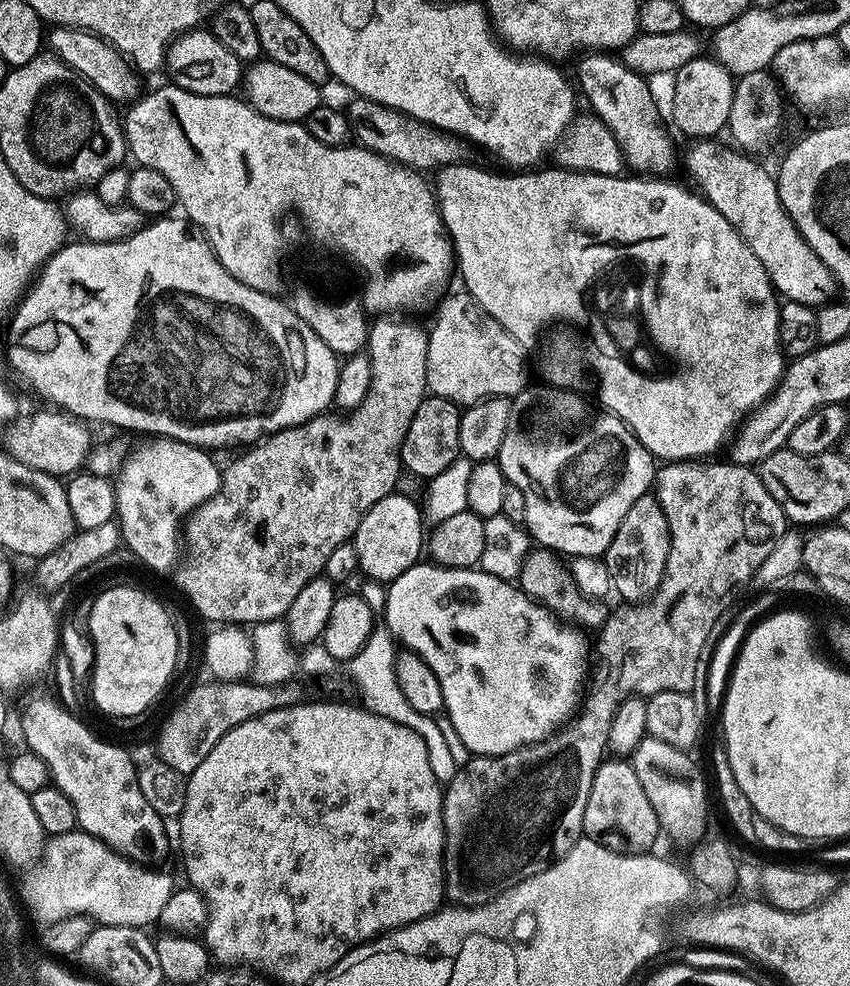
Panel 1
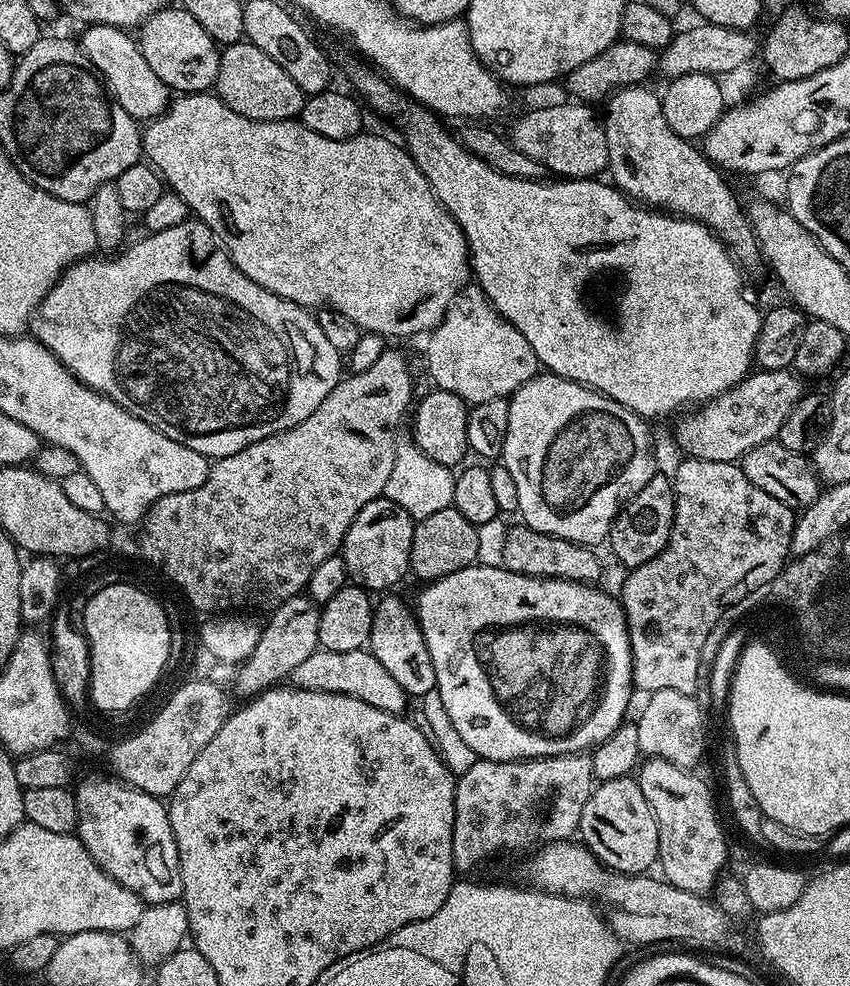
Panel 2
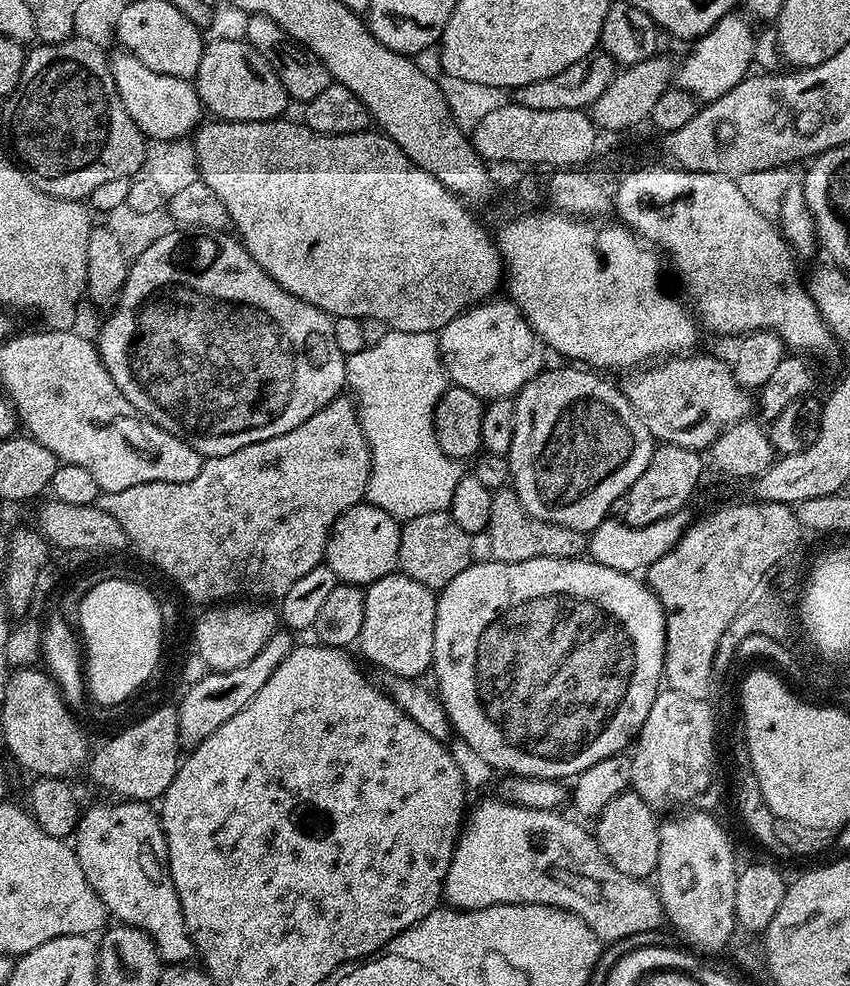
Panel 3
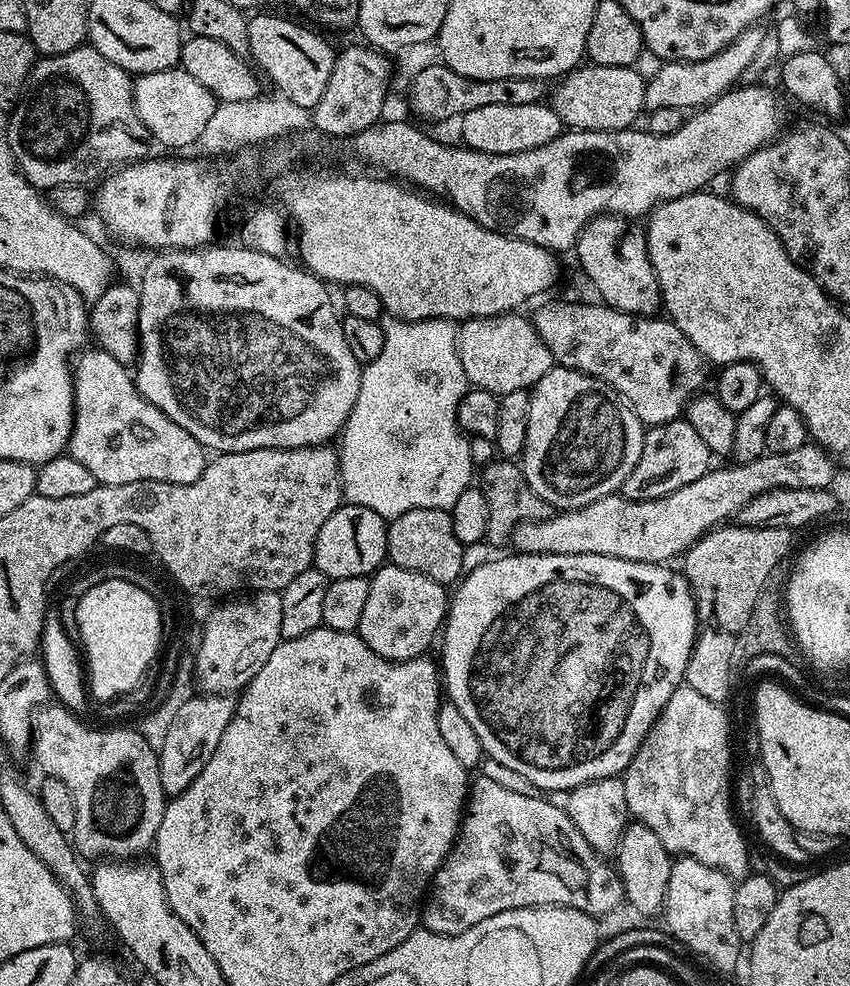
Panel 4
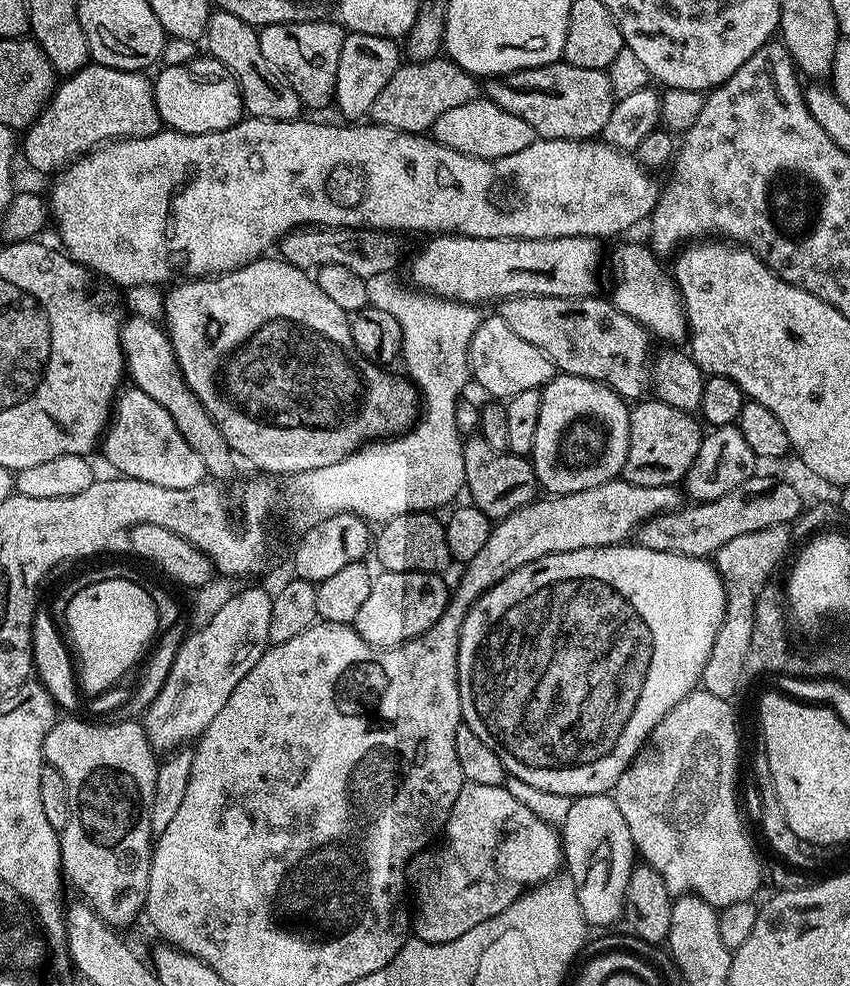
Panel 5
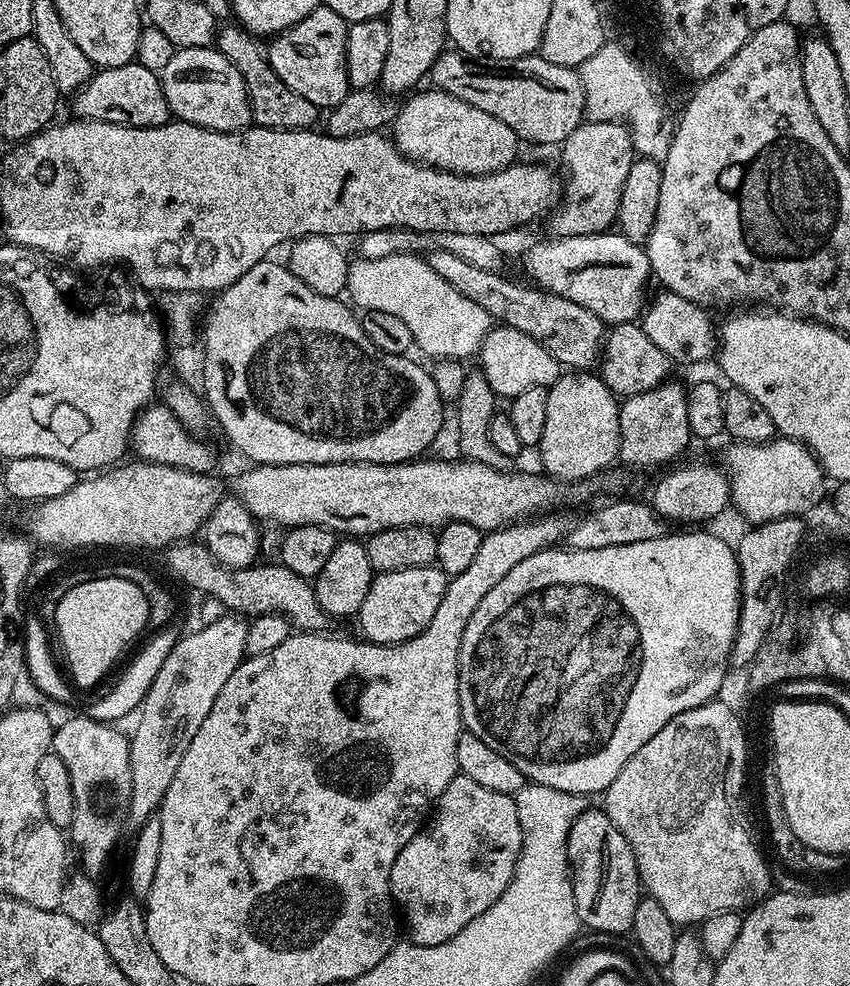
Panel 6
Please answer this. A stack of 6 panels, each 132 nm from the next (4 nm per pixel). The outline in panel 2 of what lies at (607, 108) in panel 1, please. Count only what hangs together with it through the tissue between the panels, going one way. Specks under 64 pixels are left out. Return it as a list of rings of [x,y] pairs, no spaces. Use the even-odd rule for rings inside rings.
[[[648,86],[620,88],[608,97],[606,107],[608,109],[602,112],[602,119],[608,147],[607,171],[612,172],[611,183],[633,201],[643,202],[653,209],[681,218],[699,220],[712,231],[712,235],[720,237],[728,245],[733,257],[741,265],[747,266],[758,260],[760,248],[756,245],[756,235],[748,222],[745,207],[742,204],[740,206],[731,186],[724,181],[725,173],[711,164],[693,141],[684,140],[670,130],[670,122],[666,122],[666,114],[662,114],[660,96],[652,93]]]

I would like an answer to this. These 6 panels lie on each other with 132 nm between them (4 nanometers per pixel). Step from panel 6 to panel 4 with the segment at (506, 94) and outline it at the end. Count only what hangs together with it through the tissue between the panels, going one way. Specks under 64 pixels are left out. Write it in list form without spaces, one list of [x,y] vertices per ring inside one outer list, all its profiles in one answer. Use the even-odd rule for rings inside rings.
[[[589,63],[588,68],[585,66],[577,66],[567,73],[559,81],[560,84],[553,94],[552,100],[550,96],[550,107],[556,112],[560,119],[561,125],[565,129],[575,130],[577,132],[623,132],[631,129],[632,124],[639,118],[640,112],[645,111],[644,106],[644,86],[645,77],[636,73],[635,67],[629,66],[602,66],[601,64]]]

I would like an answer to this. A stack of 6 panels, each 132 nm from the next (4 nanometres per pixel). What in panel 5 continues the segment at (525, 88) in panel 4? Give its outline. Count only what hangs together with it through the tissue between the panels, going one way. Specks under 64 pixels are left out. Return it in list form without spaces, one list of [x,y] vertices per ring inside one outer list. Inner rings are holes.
[[[447,58],[404,62],[394,78],[382,86],[382,94],[374,98],[370,116],[375,123],[394,130],[424,134],[434,122],[438,122],[438,118],[442,118],[442,114],[446,114],[446,110],[454,110],[454,106],[466,106],[466,102],[477,99],[482,88],[476,84],[479,84],[477,77]]]

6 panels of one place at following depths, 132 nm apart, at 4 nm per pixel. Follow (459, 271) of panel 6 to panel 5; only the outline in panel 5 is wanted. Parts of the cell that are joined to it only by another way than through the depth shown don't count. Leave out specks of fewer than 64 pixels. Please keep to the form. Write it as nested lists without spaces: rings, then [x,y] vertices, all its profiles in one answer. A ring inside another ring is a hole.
[[[599,295],[590,296],[510,296],[499,301],[498,315],[514,334],[530,342],[530,346],[538,346],[546,358],[566,376],[581,376],[587,380],[596,380],[611,388],[617,396],[628,402],[636,402],[650,388],[650,358],[648,362],[649,333],[643,326],[634,322],[626,314],[622,314],[612,305],[611,299],[599,300]]]

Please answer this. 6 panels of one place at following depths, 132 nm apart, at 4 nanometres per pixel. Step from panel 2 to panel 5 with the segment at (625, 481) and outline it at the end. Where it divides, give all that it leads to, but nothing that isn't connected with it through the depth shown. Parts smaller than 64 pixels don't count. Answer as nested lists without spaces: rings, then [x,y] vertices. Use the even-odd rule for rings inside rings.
[[[563,374],[553,376],[552,381],[544,385],[540,397],[542,410],[538,410],[538,430],[534,434],[530,459],[536,472],[537,485],[543,491],[545,488],[545,493],[565,496],[578,490],[590,490],[590,486],[602,486],[602,482],[615,480],[623,473],[628,449],[630,408],[621,397],[596,380]]]

